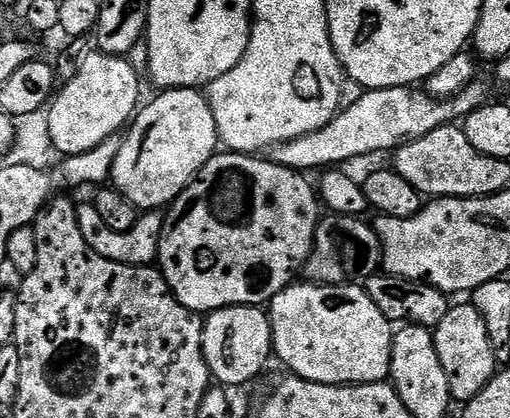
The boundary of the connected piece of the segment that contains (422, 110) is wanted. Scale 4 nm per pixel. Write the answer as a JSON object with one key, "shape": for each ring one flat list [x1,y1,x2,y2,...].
{"shape":[[482,81,467,85,451,99,433,99,425,90,417,86,389,87,388,89,366,89,360,101,348,109,339,110,328,125,304,137,296,137,287,143,276,143,269,148,270,162,287,167,299,173,317,172,331,165,346,165,349,159,358,159,361,155,374,155,377,151,397,152,405,143,416,141,432,129,440,129,455,121,465,120,476,109,485,107,488,102,486,87]]}

